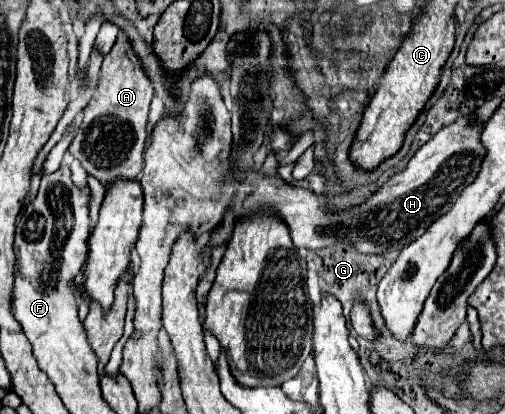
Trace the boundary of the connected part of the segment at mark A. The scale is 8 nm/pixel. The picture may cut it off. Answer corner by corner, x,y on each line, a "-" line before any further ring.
119,34
113,50
103,60
97,92
83,110
83,122
69,146
71,156
77,158
87,174
95,176
105,188
109,188
115,178
135,180
143,170
143,150
147,138
145,126
151,98
153,86
125,34

